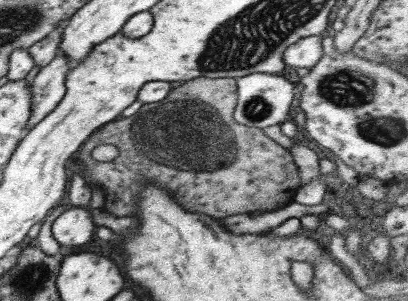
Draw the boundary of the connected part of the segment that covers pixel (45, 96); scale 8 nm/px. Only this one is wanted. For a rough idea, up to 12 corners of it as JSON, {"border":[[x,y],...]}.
{"border":[[57,53],[30,85],[26,132],[60,102],[69,58]]}

